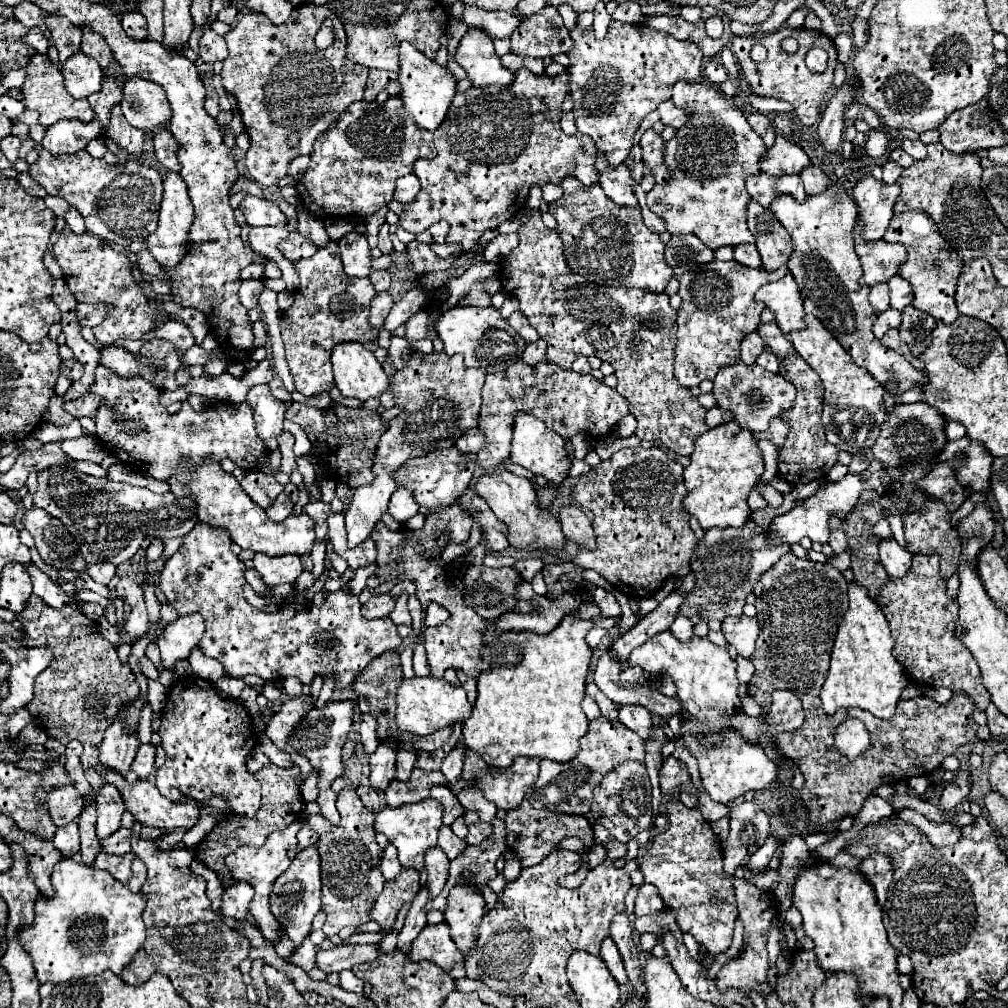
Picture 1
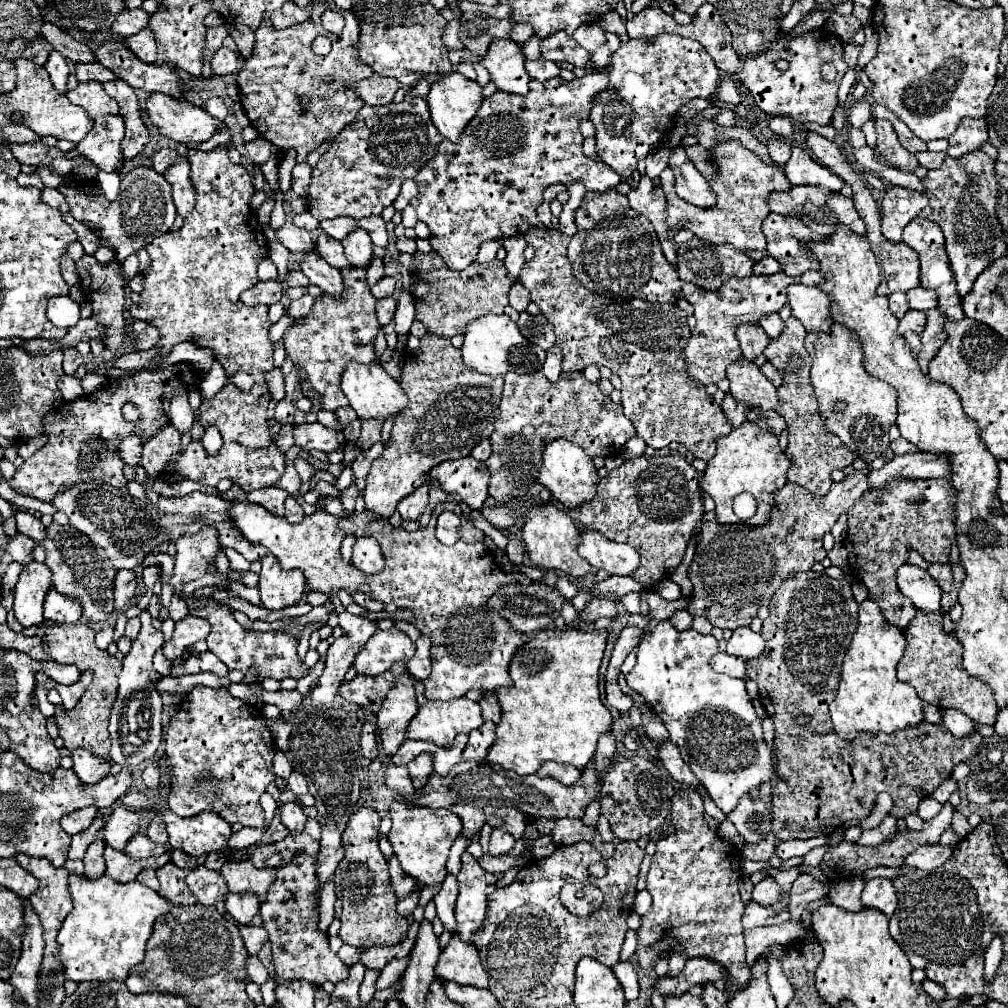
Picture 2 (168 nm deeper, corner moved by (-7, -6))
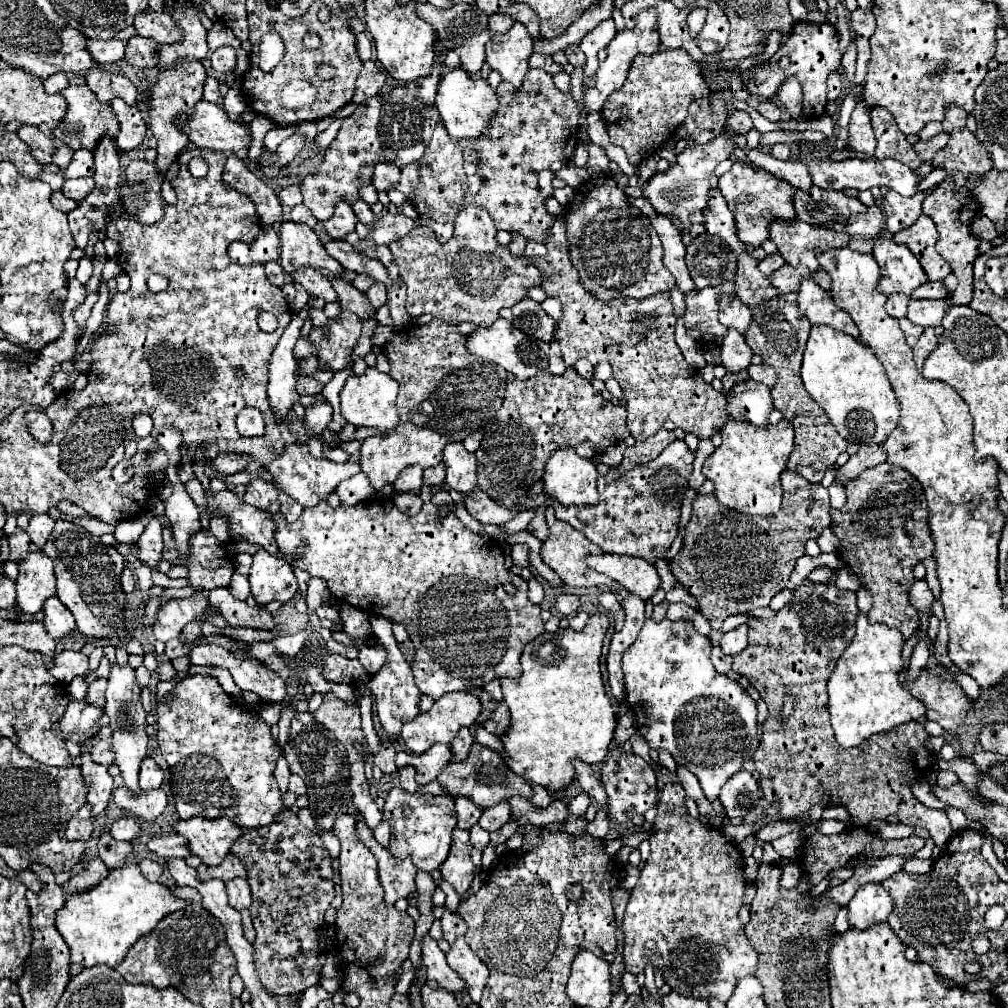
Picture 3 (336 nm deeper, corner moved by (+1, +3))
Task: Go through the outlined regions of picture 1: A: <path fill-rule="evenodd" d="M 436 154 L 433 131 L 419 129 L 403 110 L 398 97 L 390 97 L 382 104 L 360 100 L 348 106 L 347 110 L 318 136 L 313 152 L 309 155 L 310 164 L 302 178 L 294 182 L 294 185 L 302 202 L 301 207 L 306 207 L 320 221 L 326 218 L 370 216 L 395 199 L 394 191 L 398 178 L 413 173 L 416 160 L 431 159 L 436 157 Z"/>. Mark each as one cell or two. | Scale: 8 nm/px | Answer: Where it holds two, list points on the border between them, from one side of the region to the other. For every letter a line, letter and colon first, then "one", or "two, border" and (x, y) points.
A: one

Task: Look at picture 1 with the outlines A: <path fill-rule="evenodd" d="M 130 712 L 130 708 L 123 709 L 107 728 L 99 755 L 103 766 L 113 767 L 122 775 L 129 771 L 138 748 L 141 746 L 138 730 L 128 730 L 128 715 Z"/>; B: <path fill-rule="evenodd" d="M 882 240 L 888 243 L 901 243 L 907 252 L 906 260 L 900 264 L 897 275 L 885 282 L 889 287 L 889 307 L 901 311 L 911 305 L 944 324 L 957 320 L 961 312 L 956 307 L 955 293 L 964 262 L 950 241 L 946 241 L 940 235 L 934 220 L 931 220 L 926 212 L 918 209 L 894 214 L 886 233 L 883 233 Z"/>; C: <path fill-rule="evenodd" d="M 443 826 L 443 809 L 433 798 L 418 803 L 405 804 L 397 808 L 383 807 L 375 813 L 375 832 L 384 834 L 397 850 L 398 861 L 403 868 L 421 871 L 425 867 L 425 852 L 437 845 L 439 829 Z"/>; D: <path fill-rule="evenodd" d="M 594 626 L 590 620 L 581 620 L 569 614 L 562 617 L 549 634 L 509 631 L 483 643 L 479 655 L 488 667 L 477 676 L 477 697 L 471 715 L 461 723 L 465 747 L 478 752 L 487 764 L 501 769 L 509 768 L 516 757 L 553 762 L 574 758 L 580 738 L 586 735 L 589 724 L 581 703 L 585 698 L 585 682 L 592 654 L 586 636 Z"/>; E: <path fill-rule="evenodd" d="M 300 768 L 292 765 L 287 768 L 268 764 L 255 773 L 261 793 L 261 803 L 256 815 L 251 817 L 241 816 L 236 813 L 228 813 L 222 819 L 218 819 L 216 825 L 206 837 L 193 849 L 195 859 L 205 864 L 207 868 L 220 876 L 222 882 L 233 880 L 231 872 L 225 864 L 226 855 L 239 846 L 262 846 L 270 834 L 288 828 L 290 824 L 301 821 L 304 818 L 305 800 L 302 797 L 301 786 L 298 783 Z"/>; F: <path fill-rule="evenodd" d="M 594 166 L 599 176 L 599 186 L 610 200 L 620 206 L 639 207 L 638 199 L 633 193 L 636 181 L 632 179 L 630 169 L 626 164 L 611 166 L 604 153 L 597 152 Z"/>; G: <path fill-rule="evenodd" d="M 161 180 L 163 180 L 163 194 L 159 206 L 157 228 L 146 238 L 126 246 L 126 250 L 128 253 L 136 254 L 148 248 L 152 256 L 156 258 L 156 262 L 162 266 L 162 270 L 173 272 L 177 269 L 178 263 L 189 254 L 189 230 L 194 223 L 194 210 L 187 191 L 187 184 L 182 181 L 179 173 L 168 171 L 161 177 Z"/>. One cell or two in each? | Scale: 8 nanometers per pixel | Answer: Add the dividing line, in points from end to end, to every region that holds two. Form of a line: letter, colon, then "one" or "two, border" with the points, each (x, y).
A: one
B: two, border (897, 275), (899, 274), (911, 289), (913, 296), (911, 305)
C: one
D: one
E: one
F: one
G: one

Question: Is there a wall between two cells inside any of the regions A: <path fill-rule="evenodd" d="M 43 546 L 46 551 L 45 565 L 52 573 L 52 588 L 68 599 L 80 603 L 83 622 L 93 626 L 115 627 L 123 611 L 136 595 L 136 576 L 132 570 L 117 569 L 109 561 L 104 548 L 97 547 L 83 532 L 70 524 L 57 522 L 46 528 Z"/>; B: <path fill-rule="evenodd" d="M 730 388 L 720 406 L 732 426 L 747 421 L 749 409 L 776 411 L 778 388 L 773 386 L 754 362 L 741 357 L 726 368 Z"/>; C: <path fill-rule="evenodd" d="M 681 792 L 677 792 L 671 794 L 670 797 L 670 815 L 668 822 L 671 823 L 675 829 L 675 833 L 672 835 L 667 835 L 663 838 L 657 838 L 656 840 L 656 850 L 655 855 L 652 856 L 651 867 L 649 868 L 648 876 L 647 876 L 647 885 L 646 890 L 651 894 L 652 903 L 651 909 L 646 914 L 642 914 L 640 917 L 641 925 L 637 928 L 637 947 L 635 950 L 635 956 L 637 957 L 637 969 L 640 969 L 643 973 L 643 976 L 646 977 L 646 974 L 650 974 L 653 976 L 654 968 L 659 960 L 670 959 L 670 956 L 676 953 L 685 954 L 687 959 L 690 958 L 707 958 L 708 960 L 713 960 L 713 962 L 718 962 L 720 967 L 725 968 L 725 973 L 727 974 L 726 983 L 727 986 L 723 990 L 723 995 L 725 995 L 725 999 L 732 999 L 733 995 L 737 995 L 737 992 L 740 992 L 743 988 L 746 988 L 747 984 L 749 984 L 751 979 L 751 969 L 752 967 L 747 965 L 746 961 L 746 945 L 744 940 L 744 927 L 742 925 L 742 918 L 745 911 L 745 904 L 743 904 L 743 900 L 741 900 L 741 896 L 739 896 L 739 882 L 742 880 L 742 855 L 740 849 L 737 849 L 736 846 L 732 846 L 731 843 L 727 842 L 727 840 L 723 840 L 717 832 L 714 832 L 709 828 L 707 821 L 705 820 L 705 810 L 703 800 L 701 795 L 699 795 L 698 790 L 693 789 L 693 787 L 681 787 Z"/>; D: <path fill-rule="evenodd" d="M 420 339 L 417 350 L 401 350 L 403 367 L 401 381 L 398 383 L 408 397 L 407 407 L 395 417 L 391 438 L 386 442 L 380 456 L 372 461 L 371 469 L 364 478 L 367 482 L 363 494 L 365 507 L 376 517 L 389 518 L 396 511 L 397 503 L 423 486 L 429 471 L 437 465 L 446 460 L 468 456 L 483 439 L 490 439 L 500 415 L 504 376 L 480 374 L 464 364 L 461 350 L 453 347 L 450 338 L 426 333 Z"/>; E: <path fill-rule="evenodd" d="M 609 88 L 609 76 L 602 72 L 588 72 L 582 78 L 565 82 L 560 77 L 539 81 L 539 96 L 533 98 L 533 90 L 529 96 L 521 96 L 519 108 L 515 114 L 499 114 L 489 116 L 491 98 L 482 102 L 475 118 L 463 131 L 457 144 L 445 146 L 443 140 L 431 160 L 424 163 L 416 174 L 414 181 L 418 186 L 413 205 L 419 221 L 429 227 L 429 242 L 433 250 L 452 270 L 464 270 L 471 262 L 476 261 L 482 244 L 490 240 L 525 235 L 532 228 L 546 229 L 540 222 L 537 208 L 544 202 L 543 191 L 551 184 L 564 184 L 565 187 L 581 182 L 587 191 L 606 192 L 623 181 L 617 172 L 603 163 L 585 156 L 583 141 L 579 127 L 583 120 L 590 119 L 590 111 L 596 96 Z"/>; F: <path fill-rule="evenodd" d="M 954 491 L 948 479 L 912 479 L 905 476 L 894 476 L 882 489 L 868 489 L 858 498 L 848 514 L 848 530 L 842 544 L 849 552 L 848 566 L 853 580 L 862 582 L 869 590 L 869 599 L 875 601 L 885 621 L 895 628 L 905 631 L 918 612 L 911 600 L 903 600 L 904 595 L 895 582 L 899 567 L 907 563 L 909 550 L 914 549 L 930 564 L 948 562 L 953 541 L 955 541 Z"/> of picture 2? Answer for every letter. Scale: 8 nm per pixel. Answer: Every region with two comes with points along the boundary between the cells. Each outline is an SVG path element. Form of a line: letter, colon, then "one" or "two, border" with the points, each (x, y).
A: two, border (118, 569), (113, 582), (113, 600), (115, 606), (120, 610)
B: two, border (729, 390), (733, 396), (738, 400), (742, 400), (749, 408)
C: one
D: one
E: one
F: one

